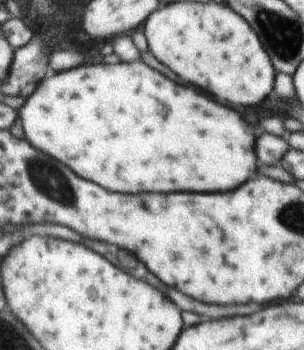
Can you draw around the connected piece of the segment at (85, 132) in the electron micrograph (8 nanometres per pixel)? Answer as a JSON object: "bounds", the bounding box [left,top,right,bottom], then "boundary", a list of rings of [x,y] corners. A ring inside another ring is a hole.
{"bounds":[17,60,254,193],"boundary":[[[140,60],[127,62],[116,62],[113,64],[90,63],[69,70],[62,70],[55,74],[49,72],[40,82],[34,93],[25,98],[25,103],[17,111],[21,127],[24,132],[24,140],[32,147],[38,148],[46,155],[54,155],[60,163],[66,163],[66,167],[74,167],[78,175],[84,179],[90,179],[98,183],[100,187],[106,187],[108,191],[118,193],[142,193],[142,191],[154,191],[154,193],[176,193],[176,191],[190,191],[190,193],[226,193],[248,181],[254,173],[254,133],[248,129],[248,123],[240,117],[240,113],[234,113],[232,109],[212,101],[210,97],[204,97],[196,93],[190,87],[178,85],[170,81],[168,77],[160,75],[158,71],[146,67]]]}

